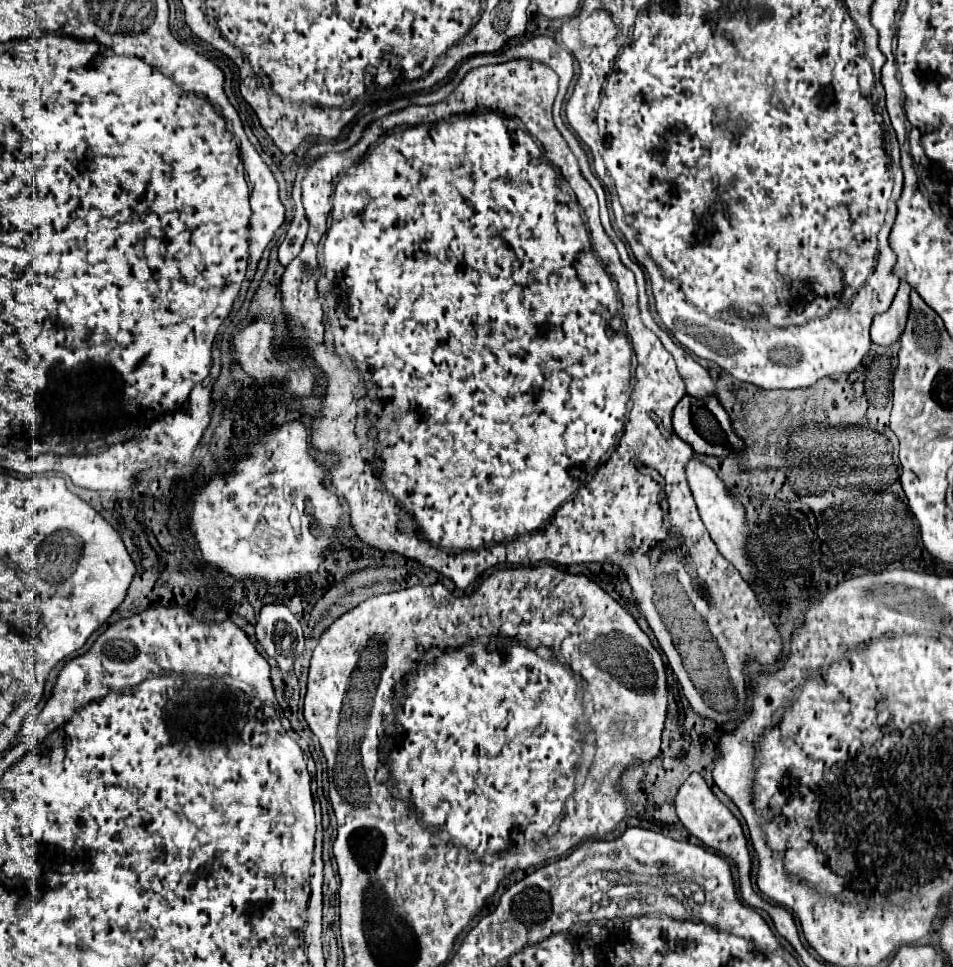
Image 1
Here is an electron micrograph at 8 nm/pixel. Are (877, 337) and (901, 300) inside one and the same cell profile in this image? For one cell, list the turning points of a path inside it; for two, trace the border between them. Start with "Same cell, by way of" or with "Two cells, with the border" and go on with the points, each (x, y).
Same cell, by way of (893, 320)

